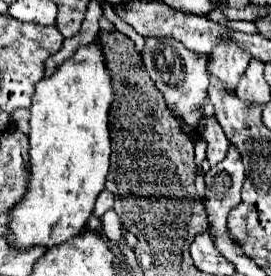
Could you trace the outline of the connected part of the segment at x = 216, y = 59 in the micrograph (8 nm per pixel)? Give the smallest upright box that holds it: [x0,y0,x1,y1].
[207,41,251,95]

